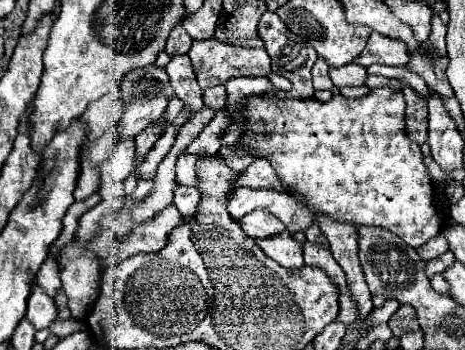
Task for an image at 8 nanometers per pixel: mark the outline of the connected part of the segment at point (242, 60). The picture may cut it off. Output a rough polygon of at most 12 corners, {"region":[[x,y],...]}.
{"region":[[194,40],[188,52],[200,88],[234,76],[268,76],[266,48]]}

